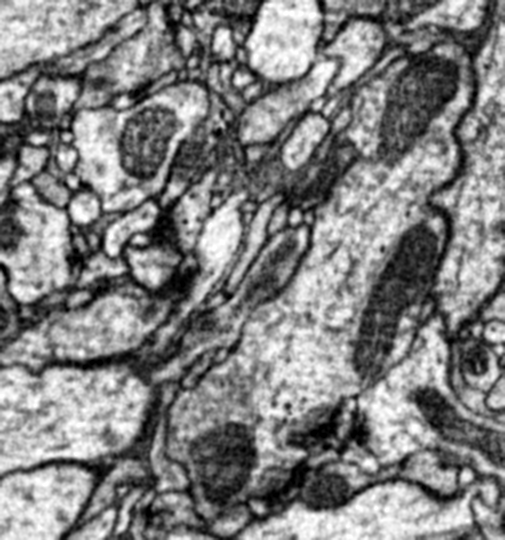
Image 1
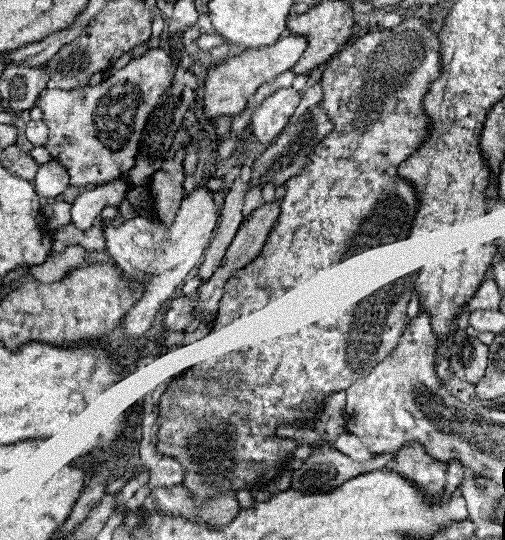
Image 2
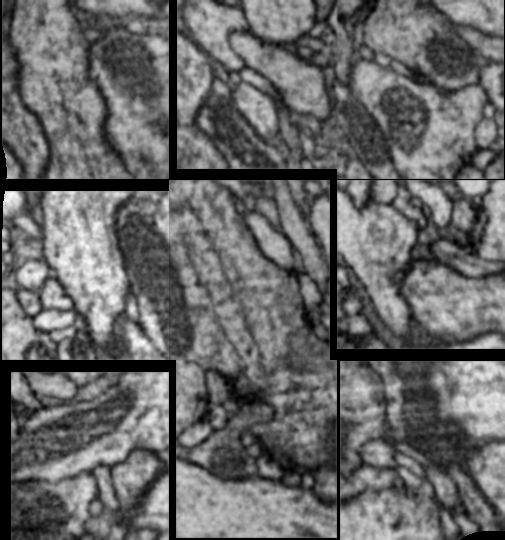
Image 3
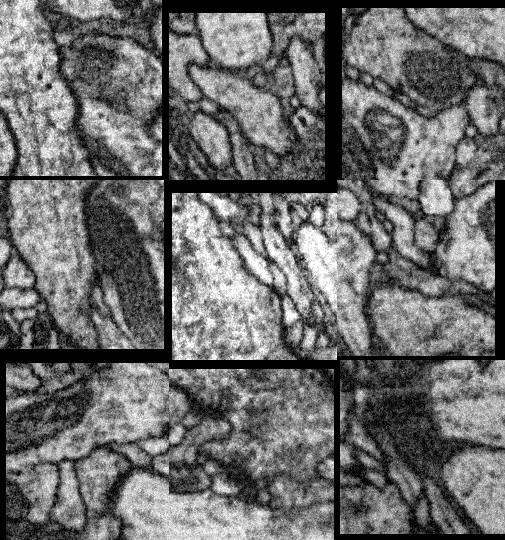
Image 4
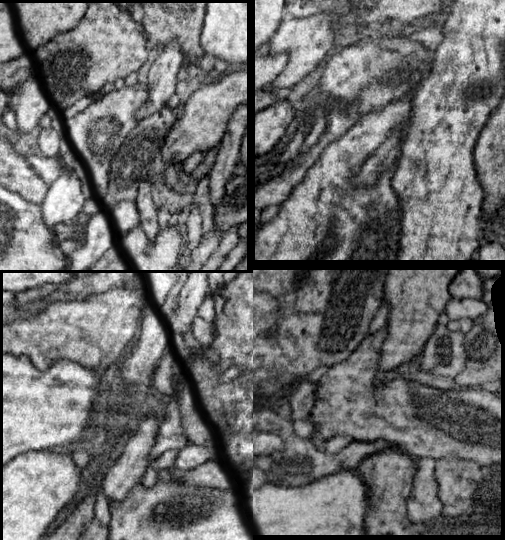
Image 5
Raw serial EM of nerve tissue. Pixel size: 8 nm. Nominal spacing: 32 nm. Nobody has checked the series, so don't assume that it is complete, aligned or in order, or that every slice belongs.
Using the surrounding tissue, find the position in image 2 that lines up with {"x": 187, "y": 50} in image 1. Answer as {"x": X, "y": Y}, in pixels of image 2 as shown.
{"x": 152, "y": 16}

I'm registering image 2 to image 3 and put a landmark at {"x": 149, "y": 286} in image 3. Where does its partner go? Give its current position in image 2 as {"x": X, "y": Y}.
{"x": 394, "y": 292}

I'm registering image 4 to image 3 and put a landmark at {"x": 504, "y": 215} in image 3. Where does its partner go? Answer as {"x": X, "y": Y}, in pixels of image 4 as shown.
{"x": 466, "y": 234}

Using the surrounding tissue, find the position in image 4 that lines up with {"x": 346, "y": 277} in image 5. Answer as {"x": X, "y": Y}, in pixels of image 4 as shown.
{"x": 139, "y": 267}

